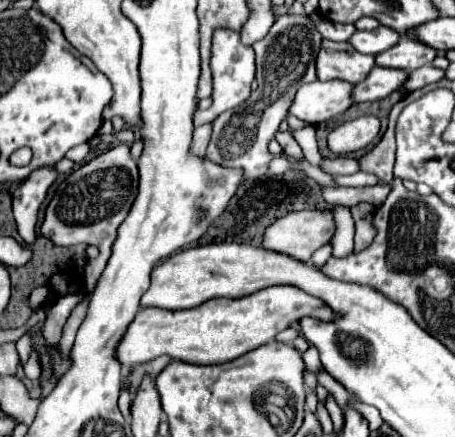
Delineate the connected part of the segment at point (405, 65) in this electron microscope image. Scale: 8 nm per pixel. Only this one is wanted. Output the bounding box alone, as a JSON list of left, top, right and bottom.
[376,36,436,70]

